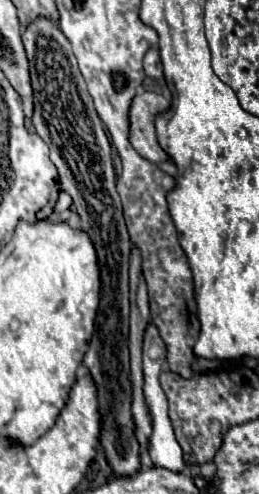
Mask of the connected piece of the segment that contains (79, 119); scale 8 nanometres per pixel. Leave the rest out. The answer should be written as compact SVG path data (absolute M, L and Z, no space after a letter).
M39 16L27 24L23 44L29 58L31 82L35 92L35 132L51 150L51 160L59 170L61 190L73 198L73 206L81 218L81 230L91 238L101 268L101 302L95 320L95 334L85 354L85 368L97 386L97 402L101 414L99 442L111 470L129 478L141 470L139 440L135 436L135 420L131 412L133 384L129 364L129 250L131 238L123 218L123 206L115 190L115 170L111 160L111 142L103 122L97 116L85 80L77 68L69 40L59 26Z

